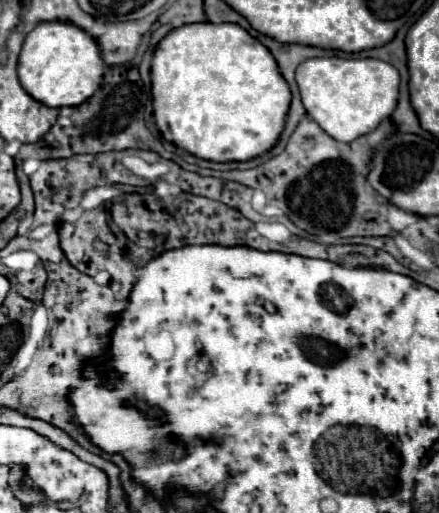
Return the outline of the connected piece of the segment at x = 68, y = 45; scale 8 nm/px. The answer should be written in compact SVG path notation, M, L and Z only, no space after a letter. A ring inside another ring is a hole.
M49 21L39 23L27 37L17 65L19 81L23 89L37 101L49 107L73 107L87 101L101 85L105 63L101 59L97 41L83 29Z

